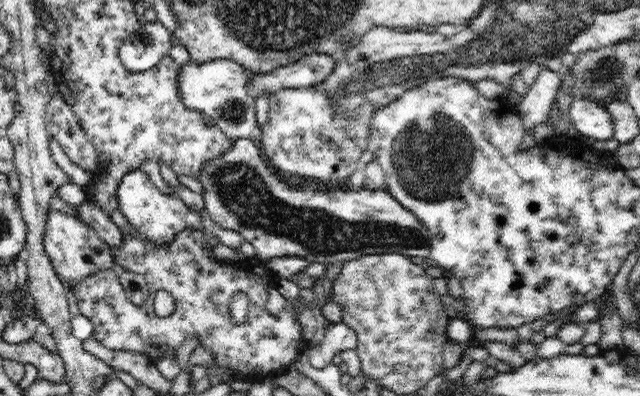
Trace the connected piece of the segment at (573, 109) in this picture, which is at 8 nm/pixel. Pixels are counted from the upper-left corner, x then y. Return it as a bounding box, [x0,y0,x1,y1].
[568,101,614,140]

